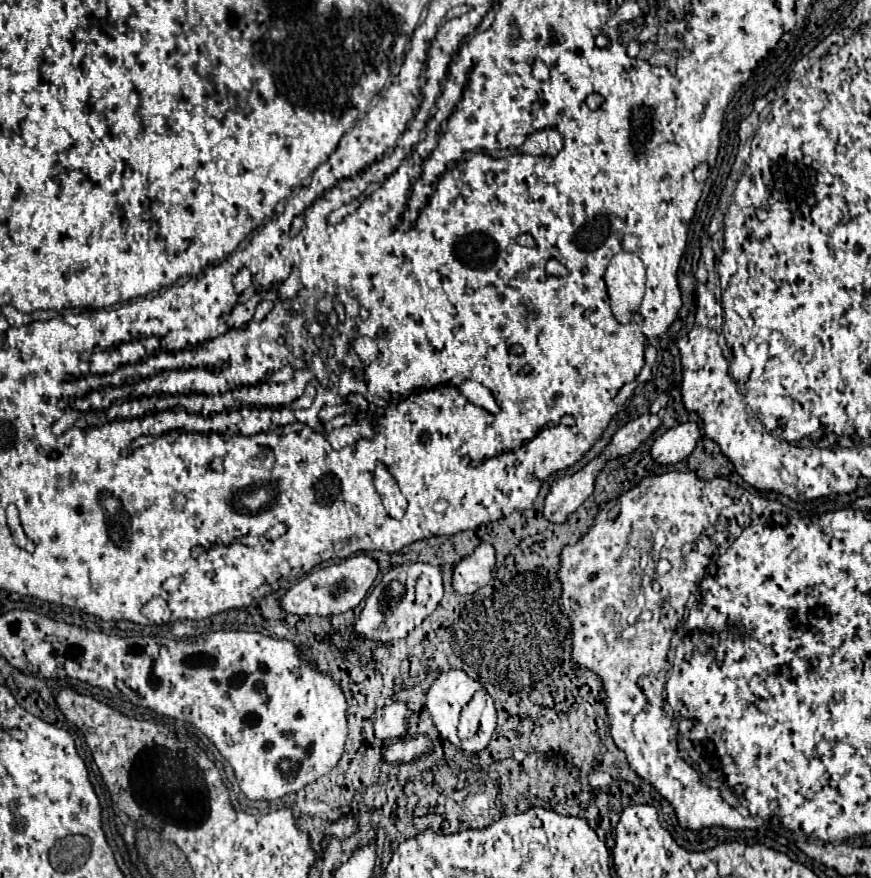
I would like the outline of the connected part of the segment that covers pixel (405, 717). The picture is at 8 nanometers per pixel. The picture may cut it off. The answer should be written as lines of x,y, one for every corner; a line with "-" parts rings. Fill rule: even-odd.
390,702
376,710
374,716
374,736
378,740
398,740
404,738
410,726
410,708
406,702

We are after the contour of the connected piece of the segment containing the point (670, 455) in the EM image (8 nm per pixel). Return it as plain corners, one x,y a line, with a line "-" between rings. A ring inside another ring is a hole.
694,422
678,424
654,440
650,454
658,464
678,464
694,452
698,436
700,430

